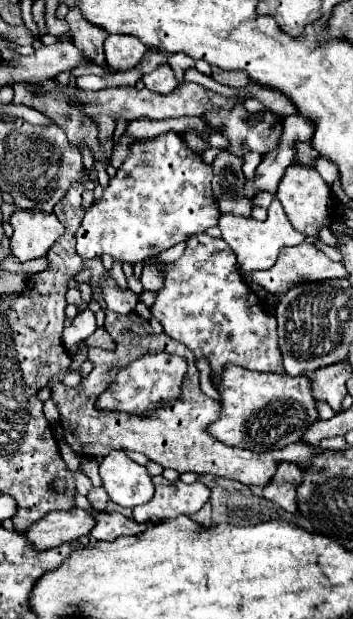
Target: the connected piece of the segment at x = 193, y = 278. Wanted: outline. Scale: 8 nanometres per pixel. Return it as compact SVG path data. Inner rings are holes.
M199 233L187 241L187 249L183 257L175 263L167 263L165 267L165 285L157 291L157 299L151 307L151 315L163 325L165 333L171 339L187 345L197 359L207 359L211 365L211 381L217 389L221 383L221 373L227 363L241 365L251 371L269 371L269 373L285 373L281 351L277 345L277 321L273 313L265 307L265 303L251 291L251 287L243 281L243 275L237 269L237 261L233 251L225 241L213 239L207 233Z

